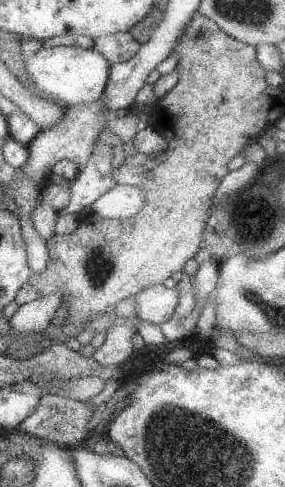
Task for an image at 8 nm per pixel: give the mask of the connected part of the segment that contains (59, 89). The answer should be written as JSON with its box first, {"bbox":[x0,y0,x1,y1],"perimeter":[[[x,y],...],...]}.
{"bbox":[19,45,112,110],"perimeter":[[[69,45],[42,46],[31,54],[19,54],[19,58],[23,68],[20,72],[21,77],[35,82],[39,90],[65,110],[73,106],[91,106],[91,102],[101,99],[105,82],[109,78],[109,68],[112,65],[95,49],[85,50]]]}

